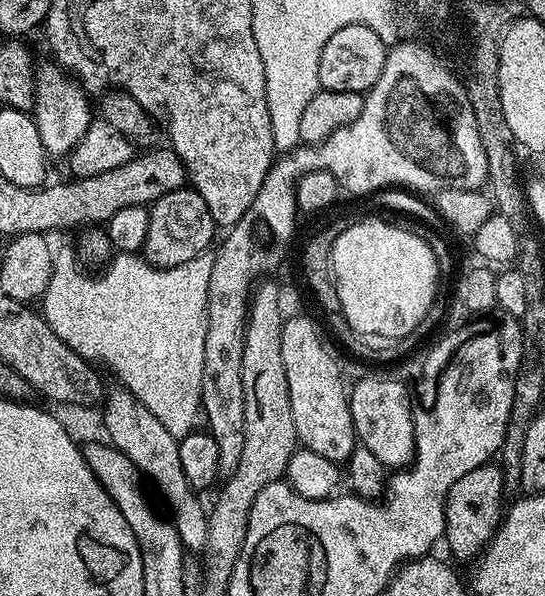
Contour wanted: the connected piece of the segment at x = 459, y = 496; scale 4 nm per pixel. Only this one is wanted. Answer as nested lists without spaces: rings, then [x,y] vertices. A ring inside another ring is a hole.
[[[488,462],[461,474],[447,491],[445,502],[445,545],[459,560],[474,561],[487,547],[505,515],[503,470],[498,463]]]

